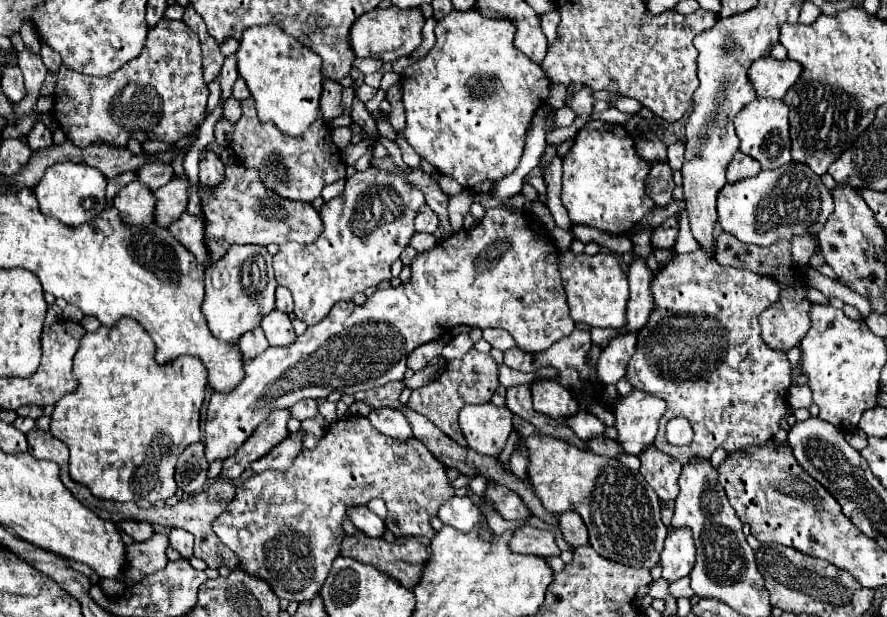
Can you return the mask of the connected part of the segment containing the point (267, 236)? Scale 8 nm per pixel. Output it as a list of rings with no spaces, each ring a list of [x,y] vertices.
[[[228,164],[224,182],[212,192],[200,190],[200,198],[206,224],[206,246],[210,250],[212,262],[220,260],[232,244],[310,244],[322,234],[322,218],[312,204],[292,202],[278,196],[276,192],[266,190],[260,182],[258,170],[254,168]]]

